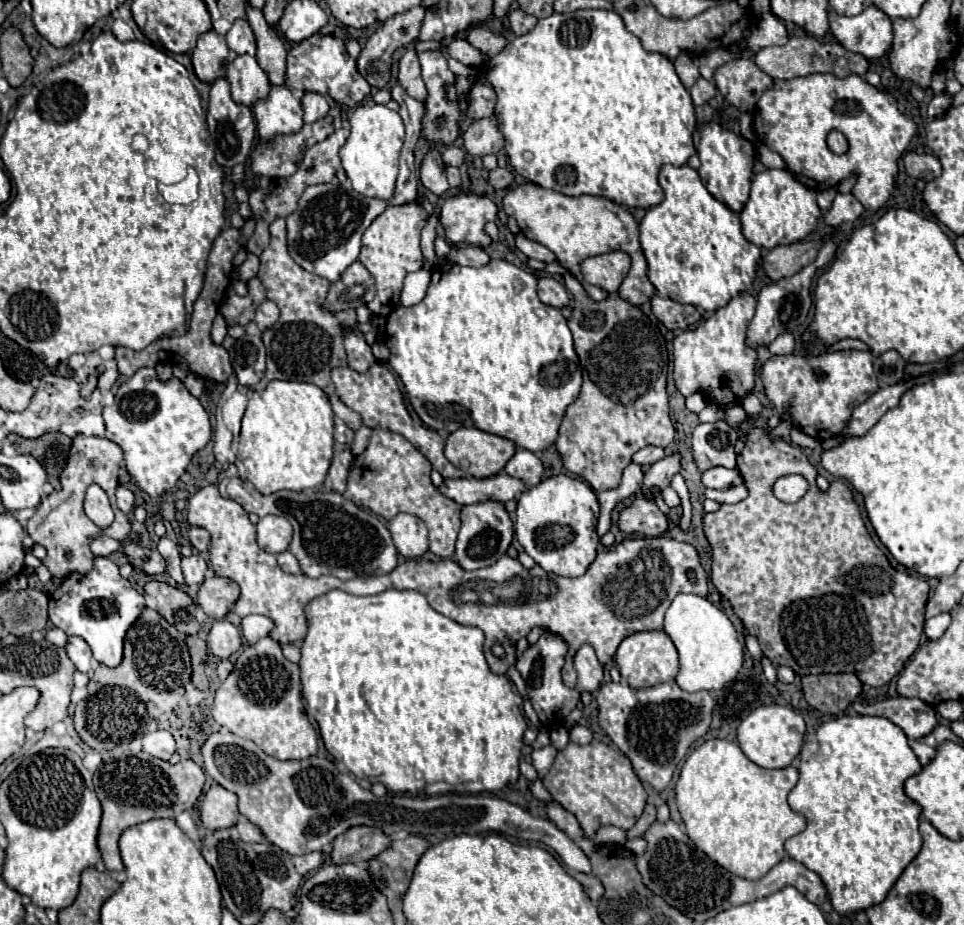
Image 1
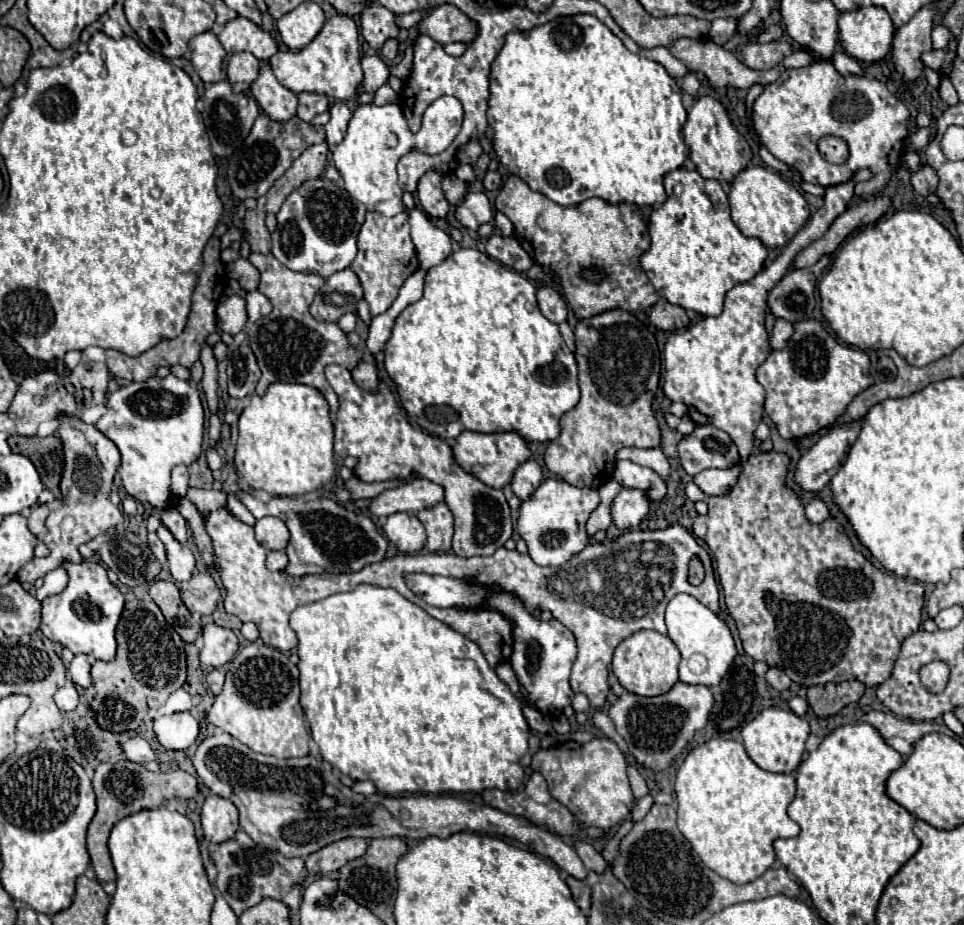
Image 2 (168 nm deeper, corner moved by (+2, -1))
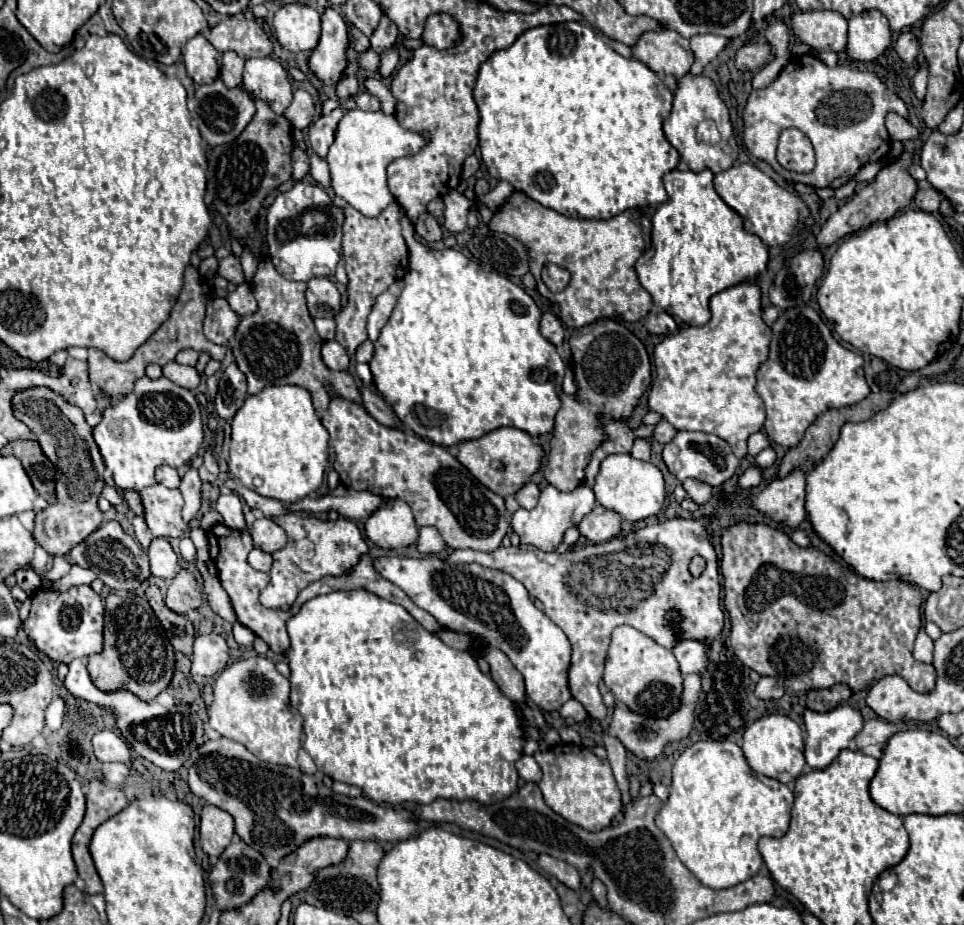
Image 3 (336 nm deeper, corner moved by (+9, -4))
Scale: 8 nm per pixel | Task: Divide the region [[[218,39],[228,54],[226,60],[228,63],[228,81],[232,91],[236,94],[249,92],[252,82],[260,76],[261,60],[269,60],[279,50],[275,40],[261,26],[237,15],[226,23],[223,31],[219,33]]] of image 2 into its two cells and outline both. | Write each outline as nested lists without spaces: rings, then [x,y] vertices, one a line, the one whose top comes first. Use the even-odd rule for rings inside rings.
[[[237,15],[226,23],[218,39],[228,55],[247,52],[258,60],[269,60],[279,50],[275,40],[261,26]]]
[[[241,52],[227,56],[228,81],[234,93],[247,93],[260,76],[261,60],[252,53]]]

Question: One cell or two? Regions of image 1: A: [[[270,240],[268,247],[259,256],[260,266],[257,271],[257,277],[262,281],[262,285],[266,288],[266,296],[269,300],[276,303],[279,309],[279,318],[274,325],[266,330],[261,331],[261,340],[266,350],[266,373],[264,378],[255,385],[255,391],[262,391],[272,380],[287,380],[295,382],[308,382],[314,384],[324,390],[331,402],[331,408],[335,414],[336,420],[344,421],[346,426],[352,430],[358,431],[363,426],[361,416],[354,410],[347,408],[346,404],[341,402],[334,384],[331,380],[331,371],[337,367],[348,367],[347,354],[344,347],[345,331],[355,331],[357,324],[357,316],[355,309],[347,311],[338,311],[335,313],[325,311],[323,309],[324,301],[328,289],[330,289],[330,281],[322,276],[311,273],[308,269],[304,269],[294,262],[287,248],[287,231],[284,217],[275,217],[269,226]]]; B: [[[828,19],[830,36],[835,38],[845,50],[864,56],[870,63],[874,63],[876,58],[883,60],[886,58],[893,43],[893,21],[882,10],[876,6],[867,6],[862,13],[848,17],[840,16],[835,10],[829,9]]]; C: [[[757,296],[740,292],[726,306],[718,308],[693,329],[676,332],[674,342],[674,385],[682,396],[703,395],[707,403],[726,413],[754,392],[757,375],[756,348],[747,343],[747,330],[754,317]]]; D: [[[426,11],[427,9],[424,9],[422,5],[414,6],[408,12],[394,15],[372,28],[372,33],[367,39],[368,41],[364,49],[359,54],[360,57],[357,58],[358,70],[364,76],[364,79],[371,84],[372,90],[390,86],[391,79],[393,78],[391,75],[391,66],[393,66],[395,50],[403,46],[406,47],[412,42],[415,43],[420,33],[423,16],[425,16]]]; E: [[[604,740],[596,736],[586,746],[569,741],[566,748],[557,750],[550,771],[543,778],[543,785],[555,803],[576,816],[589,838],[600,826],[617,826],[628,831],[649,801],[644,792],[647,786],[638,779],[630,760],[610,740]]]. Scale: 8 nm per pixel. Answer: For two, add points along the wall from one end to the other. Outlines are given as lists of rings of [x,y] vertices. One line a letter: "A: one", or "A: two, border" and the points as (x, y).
A: one
B: one
C: one
D: one
E: one

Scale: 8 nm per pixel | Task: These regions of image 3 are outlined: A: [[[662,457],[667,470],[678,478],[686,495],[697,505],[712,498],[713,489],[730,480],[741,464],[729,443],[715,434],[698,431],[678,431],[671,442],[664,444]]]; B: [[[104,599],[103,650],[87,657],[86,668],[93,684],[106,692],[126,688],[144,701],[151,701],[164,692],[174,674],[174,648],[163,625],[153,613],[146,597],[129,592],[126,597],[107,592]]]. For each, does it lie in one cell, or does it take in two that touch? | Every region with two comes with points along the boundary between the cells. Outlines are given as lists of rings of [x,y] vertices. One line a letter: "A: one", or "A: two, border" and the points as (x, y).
A: two, border (681, 483), (685, 479), (693, 477), (708, 483), (713, 488)
B: one

